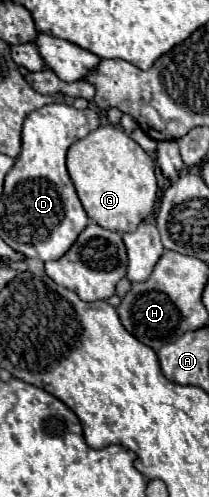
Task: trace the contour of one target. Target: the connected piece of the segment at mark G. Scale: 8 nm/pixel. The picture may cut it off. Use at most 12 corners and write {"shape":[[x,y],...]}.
{"shape":[[118,125],[68,149],[86,215],[132,233],[152,213],[154,161]]}

